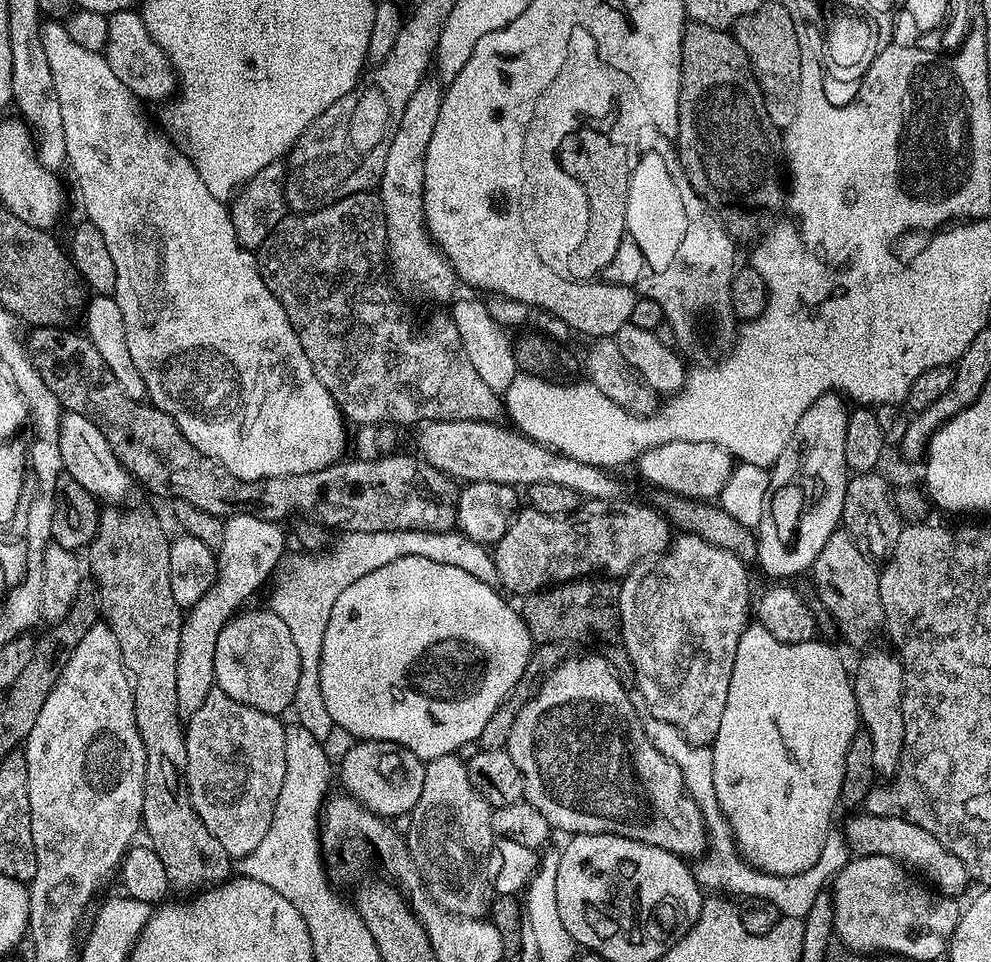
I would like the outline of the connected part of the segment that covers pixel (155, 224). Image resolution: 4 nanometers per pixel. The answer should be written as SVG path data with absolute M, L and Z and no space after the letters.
M48 22L41 27L40 37L42 38L42 50L46 50L46 62L50 62L50 74L54 74L54 88L58 94L58 102L62 110L62 130L66 138L66 154L68 159L66 161L67 167L72 167L72 172L76 175L76 184L80 187L80 200L84 203L84 212L87 219L94 225L98 226L98 230L102 230L102 236L106 238L106 246L110 250L110 256L114 258L116 263L116 287L114 295L118 306L122 310L122 318L124 319L124 329L126 330L126 354L132 358L133 364L137 370L140 371L140 376L144 379L144 384L148 387L151 403L157 405L163 412L169 412L176 419L177 426L182 430L184 437L195 446L198 451L204 456L210 457L211 460L217 460L222 466L226 466L226 470L230 470L230 474L234 474L243 480L264 480L268 476L289 476L290 474L306 474L314 470L322 470L328 468L330 465L337 463L345 455L344 447L349 447L350 432L344 429L346 425L345 417L342 415L341 405L336 403L335 396L328 387L320 381L318 374L314 370L314 366L310 362L310 358L306 358L306 350L302 346L302 342L298 342L298 334L294 330L294 326L288 317L288 311L285 310L278 302L276 295L269 290L264 281L264 277L260 275L260 267L256 264L256 257L247 248L243 248L236 240L234 234L234 226L232 225L232 214L229 205L225 201L214 198L214 194L210 194L210 190L206 188L206 182L202 182L200 171L195 166L191 159L188 160L180 152L175 152L172 149L172 144L160 132L148 132L148 124L144 120L140 120L140 108L138 97L124 85L122 78L118 78L118 74L114 74L114 70L108 65L108 59L104 56L103 51L95 52L88 50L86 46L78 46L78 42L74 42L74 38L70 38L67 27L60 22Z

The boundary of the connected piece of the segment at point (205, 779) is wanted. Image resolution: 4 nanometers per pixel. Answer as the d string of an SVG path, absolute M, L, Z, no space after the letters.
M213 690L206 698L206 702L202 702L202 706L198 706L198 710L194 710L194 714L187 717L184 734L186 766L182 771L188 781L188 792L192 796L192 805L195 806L199 817L210 830L210 834L214 834L214 838L218 838L218 842L222 842L222 850L226 850L229 858L243 858L246 854L250 854L254 850L254 846L258 846L258 842L262 842L262 838L266 838L266 830L270 830L270 822L274 818L274 806L278 802L278 794L282 790L282 778L286 778L286 734L284 733L285 725L280 724L280 720L279 715L254 710L250 705L238 702L219 690Z

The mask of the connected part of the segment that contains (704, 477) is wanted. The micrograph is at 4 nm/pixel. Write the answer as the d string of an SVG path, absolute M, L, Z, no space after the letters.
M671 440L662 446L646 450L638 461L640 476L648 484L666 490L668 494L686 496L695 501L712 502L719 497L726 478L730 478L734 457L714 442L697 440Z

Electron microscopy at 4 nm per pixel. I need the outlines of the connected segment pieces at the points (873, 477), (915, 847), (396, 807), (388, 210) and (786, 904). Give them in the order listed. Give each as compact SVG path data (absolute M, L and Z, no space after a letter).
M880 470L857 472L849 479L842 514L844 515L843 531L848 532L856 539L856 545L873 562L887 561L895 547L898 546L898 534L902 527L902 513L896 506L893 485L888 485L887 478L880 473Z
M863 815L854 817L848 824L848 832L846 831L848 846L853 853L897 860L923 877L935 891L953 898L959 897L959 892L970 884L966 865L957 856L950 854L950 850L946 850L946 846L942 846L934 834L926 834L922 826L914 826L914 822L903 820L901 816Z
M361 740L353 745L344 761L338 764L338 780L344 783L341 784L343 789L378 816L407 817L418 798L422 798L425 761L410 750L385 740Z
M436 78L421 80L414 94L410 94L406 110L402 114L402 122L398 122L394 142L390 142L390 154L386 156L386 166L378 191L386 214L390 268L395 279L425 292L432 300L451 301L452 291L455 290L456 284L458 285L458 277L452 271L448 257L440 251L440 245L433 240L424 212L426 150L430 150L430 137L434 135L434 126L438 126L438 110L444 101L444 94L445 89L441 81Z
M722 813L717 818L706 817L705 824L708 828L709 839L714 840L714 851L707 853L702 859L697 861L693 867L693 876L697 884L703 889L720 894L734 894L736 898L758 897L770 902L778 909L782 916L796 917L804 919L808 916L810 908L818 897L823 895L824 890L806 890L806 888L778 888L778 884L762 884L762 880L779 880L780 875L769 872L758 871L748 863L740 854L739 848L733 838L733 830L725 814Z

